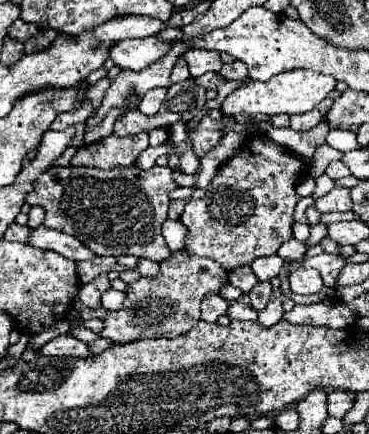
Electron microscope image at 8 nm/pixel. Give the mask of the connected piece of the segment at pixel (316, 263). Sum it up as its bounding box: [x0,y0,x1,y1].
[291,254,347,288]

